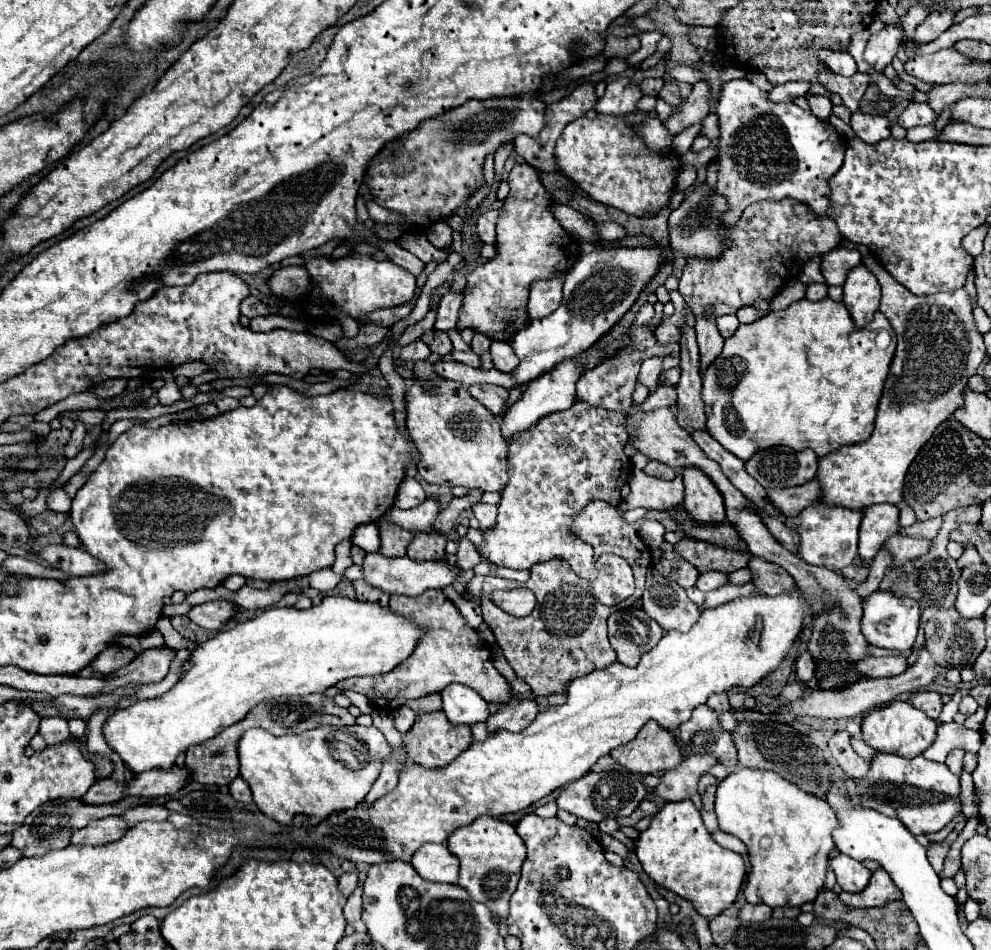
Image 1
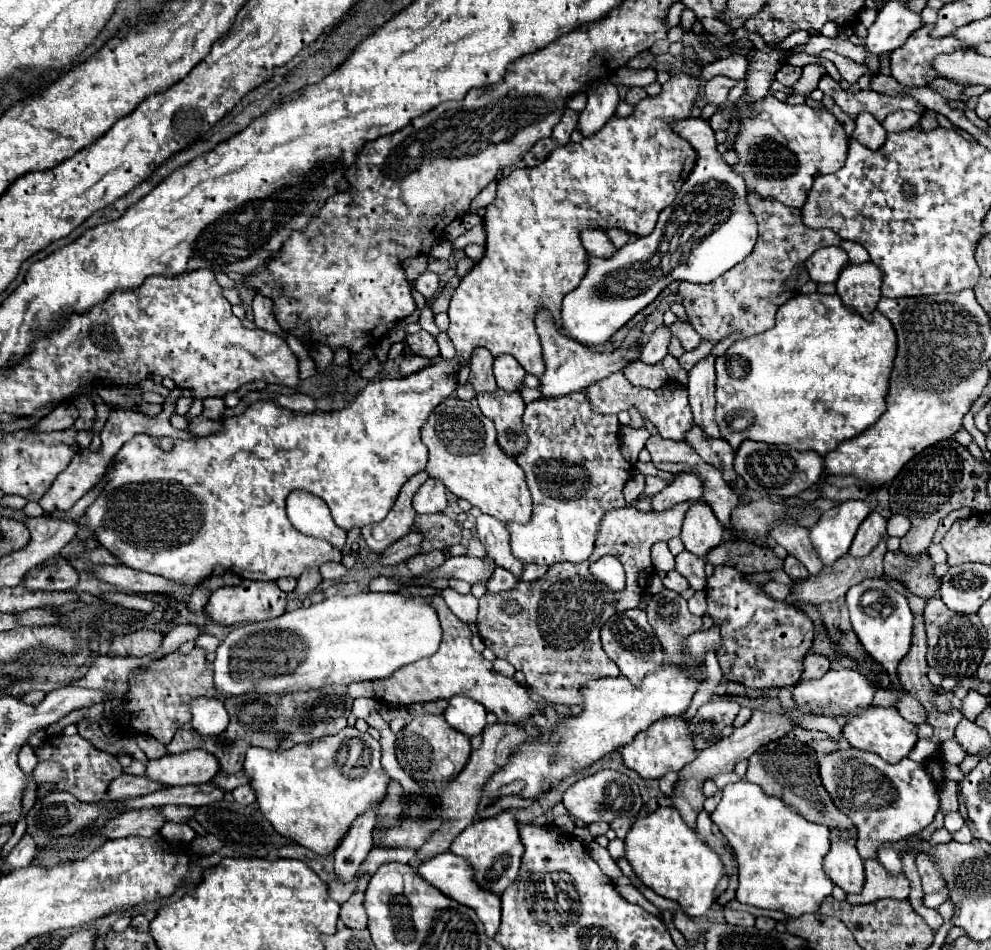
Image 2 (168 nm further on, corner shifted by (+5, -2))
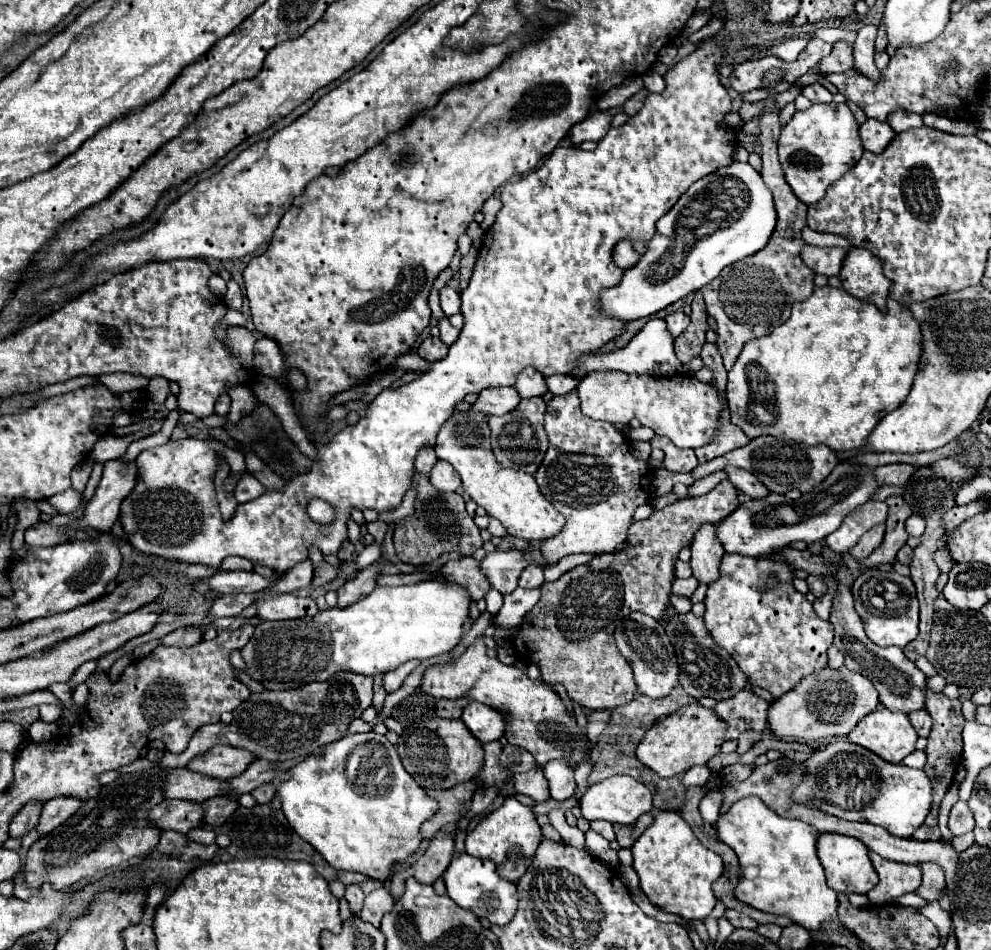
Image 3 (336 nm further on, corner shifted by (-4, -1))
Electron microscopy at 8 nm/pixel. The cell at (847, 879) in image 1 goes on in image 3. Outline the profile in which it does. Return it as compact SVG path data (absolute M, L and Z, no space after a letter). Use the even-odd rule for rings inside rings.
M819 833L817 857L825 869L825 877L827 877L829 887L837 893L845 893L845 895L863 893L865 895L879 881L875 875L875 869L871 865L871 859L867 855L867 847L855 837L841 835L841 833Z

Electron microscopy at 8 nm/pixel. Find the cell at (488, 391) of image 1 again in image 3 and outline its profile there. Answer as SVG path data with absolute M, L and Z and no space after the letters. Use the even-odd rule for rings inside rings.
M531 397L531 399L521 399L519 407L509 411L507 415L487 419L491 429L491 449L499 465L535 475L549 447L549 439L543 429L543 415L545 415L545 401L541 397Z

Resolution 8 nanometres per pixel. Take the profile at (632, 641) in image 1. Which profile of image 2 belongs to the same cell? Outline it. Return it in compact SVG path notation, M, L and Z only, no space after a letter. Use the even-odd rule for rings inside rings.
M634 608L634 610L624 610L624 612L612 614L608 618L608 622L602 626L600 638L602 638L604 652L618 664L620 672L636 686L648 672L654 672L656 666L664 662L664 648L660 646L652 626L648 624L644 610Z

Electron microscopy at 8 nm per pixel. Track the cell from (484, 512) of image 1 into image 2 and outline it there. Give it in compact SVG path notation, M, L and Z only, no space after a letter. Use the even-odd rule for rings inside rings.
M480 514L476 518L476 534L480 538L480 542L484 544L488 556L502 568L510 570L516 578L522 574L522 562L518 558L512 556L510 552L510 546L508 546L508 540L510 540L510 534L508 534L508 528L504 522L496 520L494 516L488 516L488 514Z

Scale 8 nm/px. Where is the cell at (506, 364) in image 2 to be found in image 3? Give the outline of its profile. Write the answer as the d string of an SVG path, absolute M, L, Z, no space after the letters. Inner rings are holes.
M527 367L527 369L523 369L519 373L515 389L525 399L529 399L529 397L541 397L541 395L545 395L549 391L547 383L545 383L545 377L539 371L535 371L535 367Z

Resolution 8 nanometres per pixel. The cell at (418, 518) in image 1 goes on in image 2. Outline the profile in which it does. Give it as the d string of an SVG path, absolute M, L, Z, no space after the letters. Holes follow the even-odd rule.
M428 478L422 488L414 494L412 502L416 514L438 514L446 508L446 488L440 480Z

